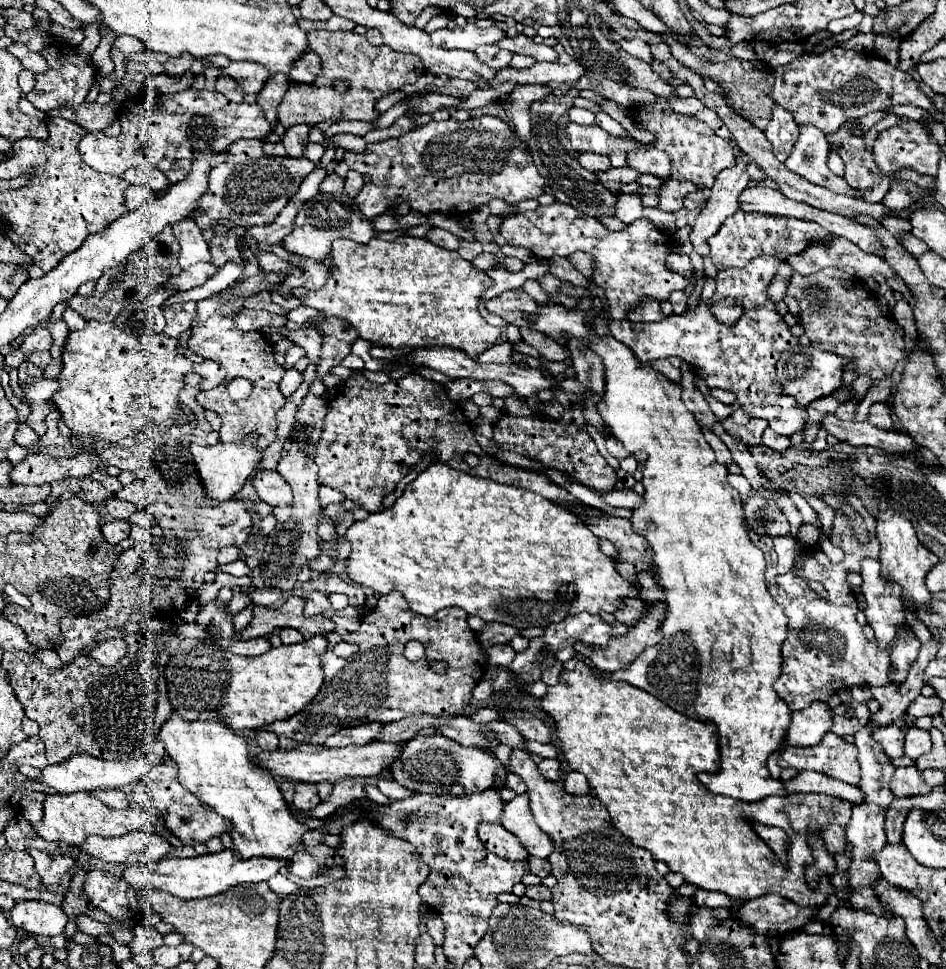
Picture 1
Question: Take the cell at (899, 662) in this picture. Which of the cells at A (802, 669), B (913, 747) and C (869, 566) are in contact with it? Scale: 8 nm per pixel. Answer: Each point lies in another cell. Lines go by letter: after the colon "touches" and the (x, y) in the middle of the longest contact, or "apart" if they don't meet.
A: touches (888, 665)
B: apart
C: touches (894, 638)

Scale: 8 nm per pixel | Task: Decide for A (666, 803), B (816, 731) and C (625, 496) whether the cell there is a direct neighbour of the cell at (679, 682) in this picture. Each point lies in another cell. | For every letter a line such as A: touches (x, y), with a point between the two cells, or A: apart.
A: touches (717, 739)
B: touches (789, 725)
C: touches (641, 504)

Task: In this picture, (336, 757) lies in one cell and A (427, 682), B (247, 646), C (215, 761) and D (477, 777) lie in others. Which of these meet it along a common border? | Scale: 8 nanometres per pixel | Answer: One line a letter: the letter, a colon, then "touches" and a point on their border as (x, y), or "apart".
A: touches (309, 743)
B: apart
C: touches (263, 767)
D: touches (397, 758)

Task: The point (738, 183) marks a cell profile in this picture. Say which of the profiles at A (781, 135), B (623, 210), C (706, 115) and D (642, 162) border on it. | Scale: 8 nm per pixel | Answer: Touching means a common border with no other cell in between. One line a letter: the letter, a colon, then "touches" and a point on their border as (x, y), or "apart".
A: apart
B: apart
C: apart
D: apart

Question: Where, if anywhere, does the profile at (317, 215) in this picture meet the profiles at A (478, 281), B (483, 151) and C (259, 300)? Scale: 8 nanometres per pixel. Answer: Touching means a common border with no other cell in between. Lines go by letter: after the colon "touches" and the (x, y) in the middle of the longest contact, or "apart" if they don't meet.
A: touches (349, 239)
B: touches (360, 211)
C: apart

